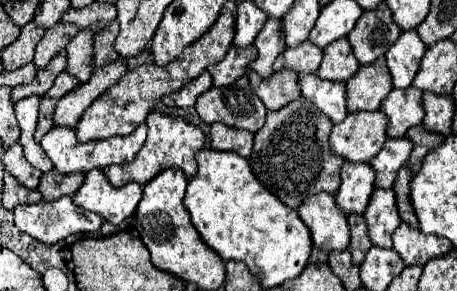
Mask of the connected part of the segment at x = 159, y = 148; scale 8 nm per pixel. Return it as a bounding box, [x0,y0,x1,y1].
[105,110,205,186]

